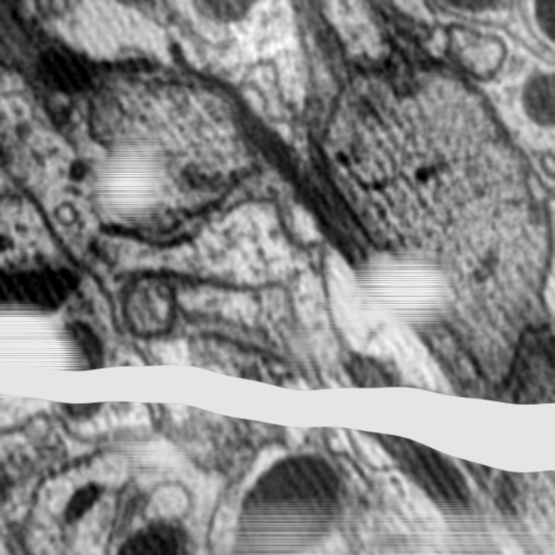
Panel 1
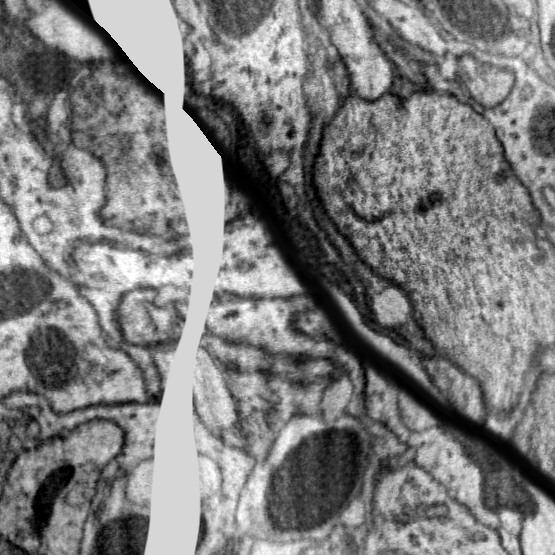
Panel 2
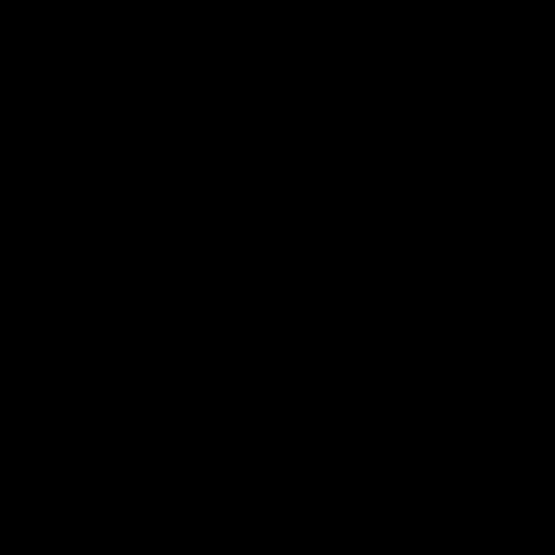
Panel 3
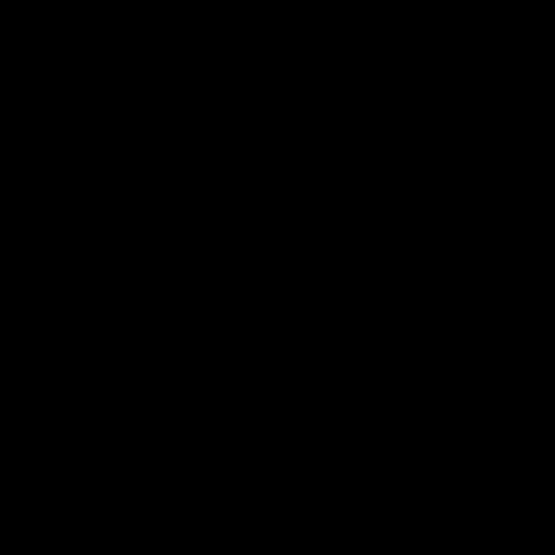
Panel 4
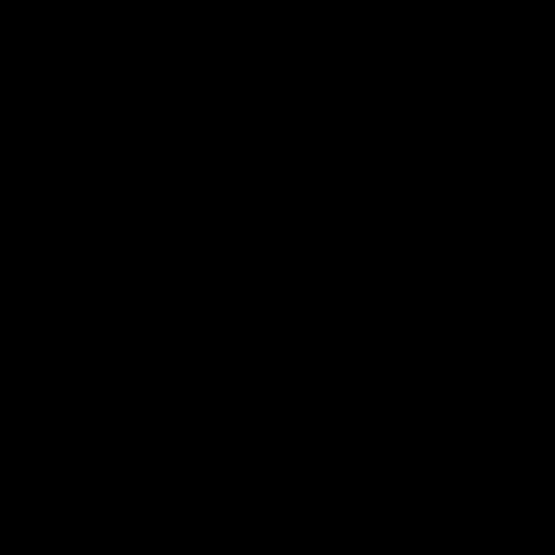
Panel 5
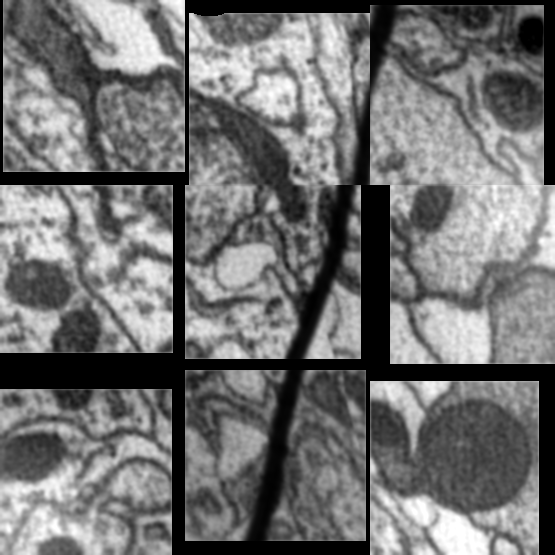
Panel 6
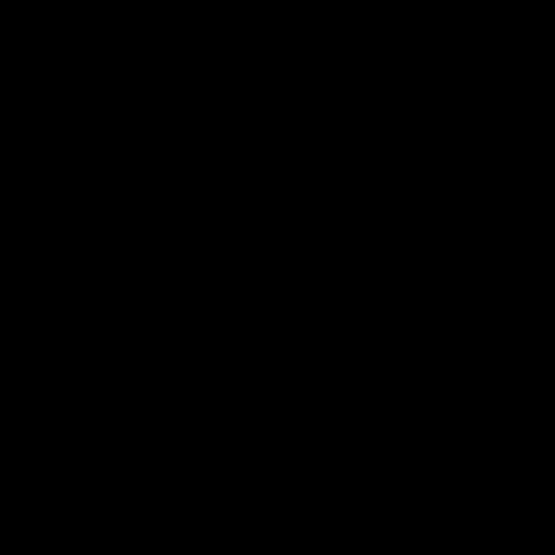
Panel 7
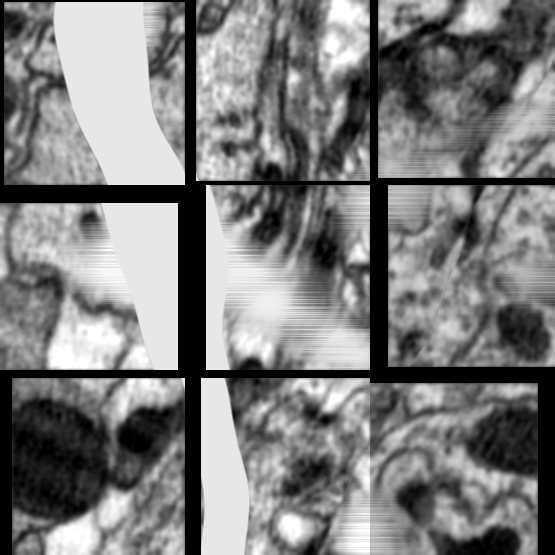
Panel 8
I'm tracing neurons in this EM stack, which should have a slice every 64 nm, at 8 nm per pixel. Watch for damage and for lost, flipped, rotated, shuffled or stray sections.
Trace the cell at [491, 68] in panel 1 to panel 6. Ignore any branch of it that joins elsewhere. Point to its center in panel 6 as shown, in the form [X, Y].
[416, 36]

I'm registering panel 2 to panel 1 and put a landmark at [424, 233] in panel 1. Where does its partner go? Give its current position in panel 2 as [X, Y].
[430, 270]

